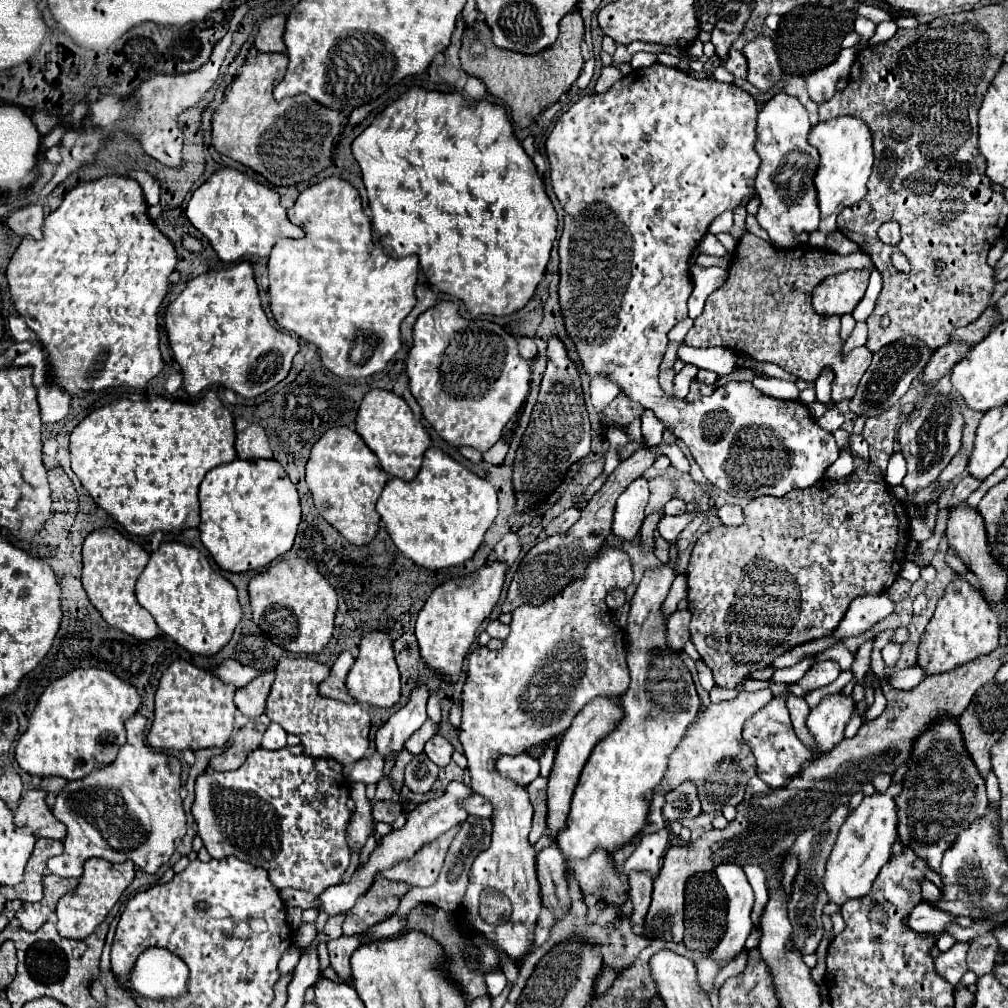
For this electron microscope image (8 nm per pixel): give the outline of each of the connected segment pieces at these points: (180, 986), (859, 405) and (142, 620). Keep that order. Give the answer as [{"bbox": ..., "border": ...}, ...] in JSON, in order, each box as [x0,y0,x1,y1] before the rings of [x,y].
[{"bbox":[114,948,190,1000],"border":[[[146,948],[144,952],[138,954],[132,970],[126,976],[126,982],[120,982],[116,976],[114,976],[114,980],[116,980],[118,988],[122,992],[126,992],[126,996],[130,1000],[134,1000],[134,994],[138,994],[142,998],[150,998],[150,1000],[170,1000],[170,998],[188,994],[190,970],[188,970],[186,962],[182,962],[182,958],[176,956],[174,952],[170,952],[166,948]]]},{"bbox":[850,338,930,416],"border":[[[902,338],[898,342],[892,342],[884,348],[880,348],[878,352],[874,352],[872,364],[868,366],[866,374],[862,376],[860,384],[858,384],[858,392],[854,394],[854,398],[850,400],[850,412],[856,416],[880,416],[882,412],[886,412],[888,408],[896,406],[900,402],[900,398],[908,392],[912,380],[920,374],[922,366],[926,366],[926,362],[930,360],[930,350],[928,346],[918,340],[918,338]]]},{"bbox":[82,528,160,640],"border":[[[116,528],[94,530],[84,540],[82,562],[84,562],[82,584],[88,592],[88,598],[110,626],[114,626],[138,640],[152,640],[160,634],[156,620],[152,618],[150,612],[146,612],[138,604],[136,592],[134,592],[136,580],[148,562],[148,552],[140,544],[128,540]]]}]

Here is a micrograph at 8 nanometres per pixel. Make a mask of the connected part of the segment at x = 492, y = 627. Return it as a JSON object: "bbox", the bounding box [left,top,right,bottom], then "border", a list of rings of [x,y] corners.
{"bbox":[486,620,510,638],"border":[[[492,620],[492,622],[488,624],[486,632],[488,632],[492,638],[506,638],[506,636],[508,636],[508,632],[510,632],[510,626],[502,624],[500,620]]]}

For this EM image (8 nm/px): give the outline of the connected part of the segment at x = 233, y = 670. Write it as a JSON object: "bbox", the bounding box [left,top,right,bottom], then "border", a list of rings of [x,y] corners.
{"bbox":[212,658,258,688],"border":[[[226,658],[226,660],[222,660],[212,672],[214,672],[218,678],[222,678],[224,682],[234,684],[236,688],[246,686],[252,678],[258,676],[258,672],[256,672],[254,668],[244,666],[244,664],[240,664],[238,660],[234,660],[234,658]]]}

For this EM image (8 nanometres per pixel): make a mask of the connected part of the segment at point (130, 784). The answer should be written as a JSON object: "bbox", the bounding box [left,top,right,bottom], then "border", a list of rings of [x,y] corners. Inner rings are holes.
{"bbox":[48,714,186,878],"border":[[[134,714],[126,722],[126,744],[120,750],[114,764],[106,768],[98,768],[86,778],[72,780],[64,786],[64,790],[58,794],[56,804],[52,808],[54,816],[68,828],[68,834],[64,838],[64,852],[56,858],[48,860],[48,870],[60,878],[80,878],[82,866],[88,858],[98,856],[110,862],[124,862],[132,860],[136,866],[140,866],[148,874],[156,874],[162,864],[166,864],[176,848],[176,844],[186,834],[186,814],[182,808],[182,796],[180,796],[180,760],[176,756],[164,754],[148,746],[146,742],[146,718],[142,714]],[[114,836],[120,842],[120,850],[114,850],[106,838]]]}

